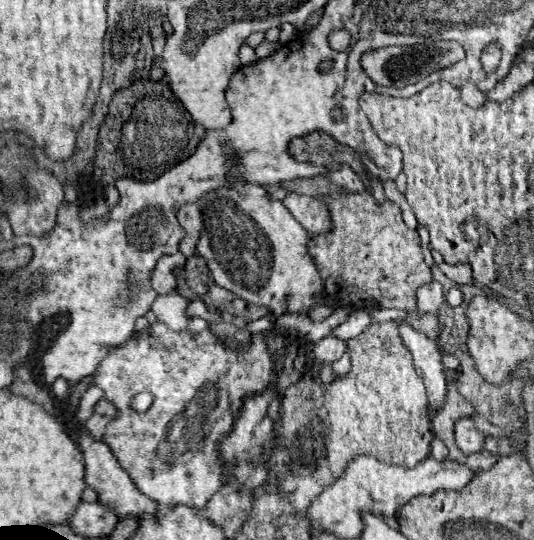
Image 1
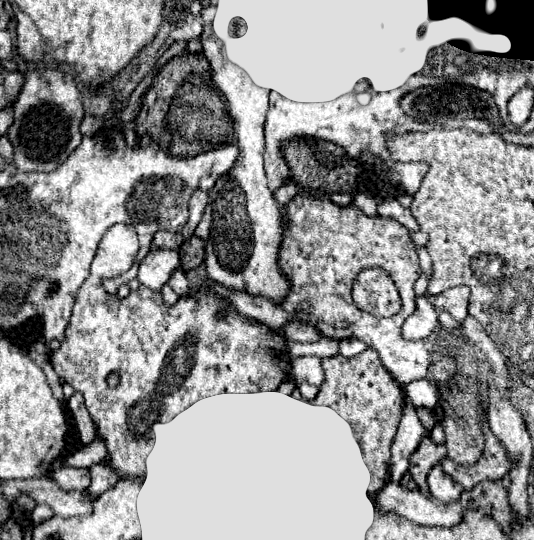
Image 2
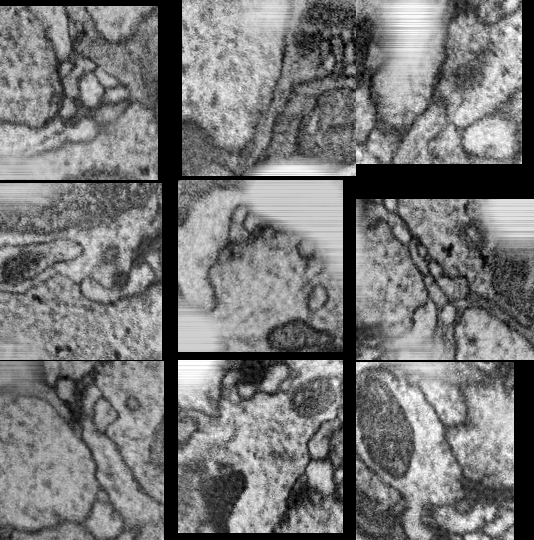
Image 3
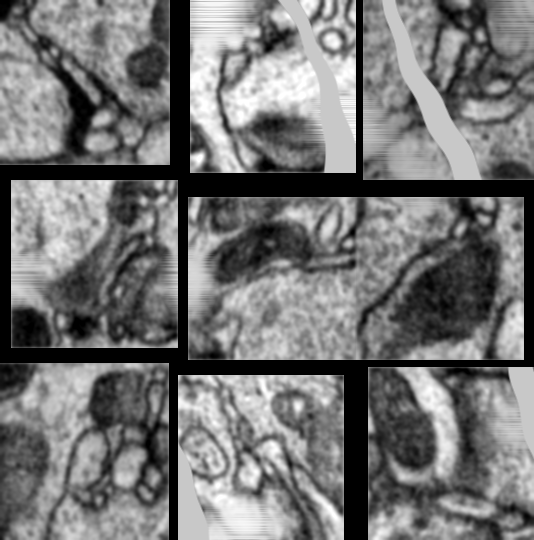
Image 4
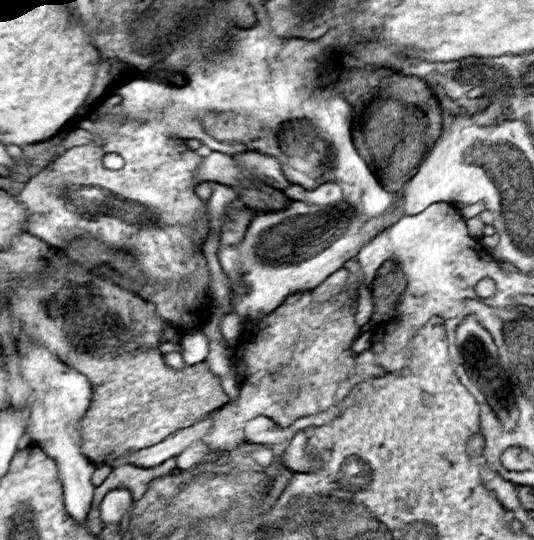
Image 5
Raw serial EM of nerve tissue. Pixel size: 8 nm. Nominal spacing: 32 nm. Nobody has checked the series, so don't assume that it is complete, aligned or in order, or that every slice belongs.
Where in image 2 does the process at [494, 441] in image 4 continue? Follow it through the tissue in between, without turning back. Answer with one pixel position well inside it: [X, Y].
[323, 244]

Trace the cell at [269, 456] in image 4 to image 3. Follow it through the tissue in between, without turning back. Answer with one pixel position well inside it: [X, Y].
[457, 288]

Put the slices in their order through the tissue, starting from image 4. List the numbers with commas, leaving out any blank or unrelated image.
4, 2, 5, 1, 3

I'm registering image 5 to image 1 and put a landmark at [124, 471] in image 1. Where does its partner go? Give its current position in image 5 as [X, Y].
[43, 168]

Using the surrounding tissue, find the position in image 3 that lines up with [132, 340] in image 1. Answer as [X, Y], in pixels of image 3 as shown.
[292, 501]

